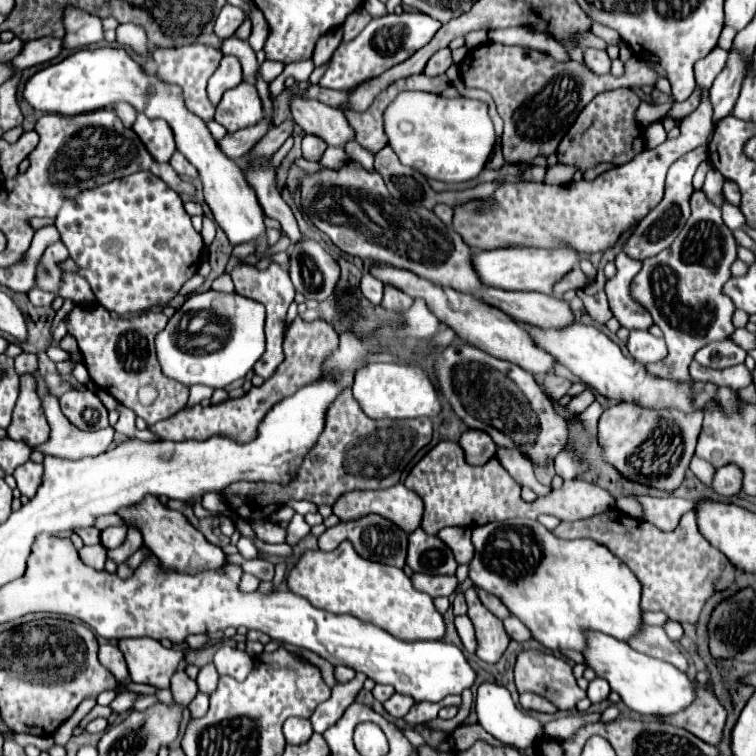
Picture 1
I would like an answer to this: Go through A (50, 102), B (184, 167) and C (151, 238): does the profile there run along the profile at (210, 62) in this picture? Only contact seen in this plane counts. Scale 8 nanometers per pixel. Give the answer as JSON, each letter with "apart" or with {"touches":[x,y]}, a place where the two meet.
{"A":{"touches":[182,95]},"B":"apart","C":"apart"}

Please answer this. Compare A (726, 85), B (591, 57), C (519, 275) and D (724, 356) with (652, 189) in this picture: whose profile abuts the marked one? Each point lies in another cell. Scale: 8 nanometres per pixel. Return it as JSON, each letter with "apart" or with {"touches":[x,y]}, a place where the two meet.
{"A":{"touches":[712,106]},"B":"apart","C":{"touches":[533,247]},"D":"apart"}

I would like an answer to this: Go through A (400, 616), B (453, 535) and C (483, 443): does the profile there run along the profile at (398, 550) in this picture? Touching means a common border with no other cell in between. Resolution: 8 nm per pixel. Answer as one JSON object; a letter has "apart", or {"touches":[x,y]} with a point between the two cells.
{"A":{"touches":[359,554]},"B":"apart","C":"apart"}

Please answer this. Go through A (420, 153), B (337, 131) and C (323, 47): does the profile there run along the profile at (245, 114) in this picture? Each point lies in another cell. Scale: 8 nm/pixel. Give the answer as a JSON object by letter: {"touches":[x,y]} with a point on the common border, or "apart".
{"A":"apart","B":"apart","C":"apart"}

